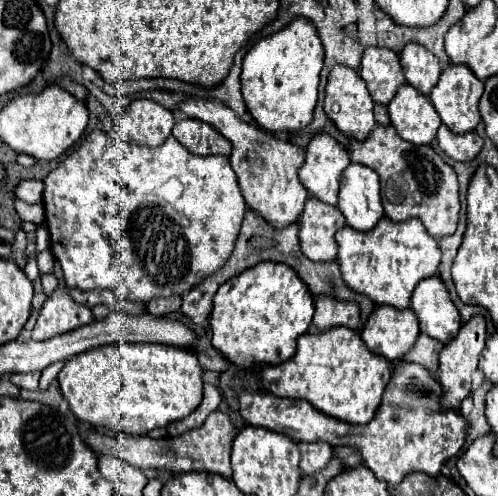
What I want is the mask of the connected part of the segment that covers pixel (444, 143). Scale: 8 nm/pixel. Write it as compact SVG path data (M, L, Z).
M442 126L438 130L438 144L442 148L442 152L458 162L468 162L474 160L478 156L478 152L482 150L482 138L476 132L468 132L468 134L454 134L452 130L448 130L446 126Z

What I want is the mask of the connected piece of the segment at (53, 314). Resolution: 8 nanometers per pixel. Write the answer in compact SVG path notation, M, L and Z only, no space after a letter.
M58 286L58 290L50 298L46 298L40 310L40 316L32 330L32 340L48 340L52 336L66 334L80 326L86 326L92 320L92 310L88 306L74 302L68 296L66 288Z

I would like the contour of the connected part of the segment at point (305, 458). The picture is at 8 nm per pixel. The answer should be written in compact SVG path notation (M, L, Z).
M324 440L300 442L298 448L302 452L300 468L304 474L316 474L316 472L324 470L328 466L328 462L332 460L332 454L334 454L334 448Z

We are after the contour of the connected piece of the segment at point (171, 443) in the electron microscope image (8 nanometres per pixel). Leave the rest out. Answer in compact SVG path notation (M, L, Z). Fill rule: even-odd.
M214 410L200 428L190 430L186 434L180 434L176 438L166 436L166 438L150 438L150 436L126 436L126 438L112 438L112 436L102 436L92 430L92 438L84 438L88 446L92 446L98 454L114 454L128 464L138 466L142 470L170 470L174 474L178 472L212 472L220 474L226 480L232 480L232 468L230 468L230 450L232 442L240 428L234 426L230 416L226 416L220 410Z

